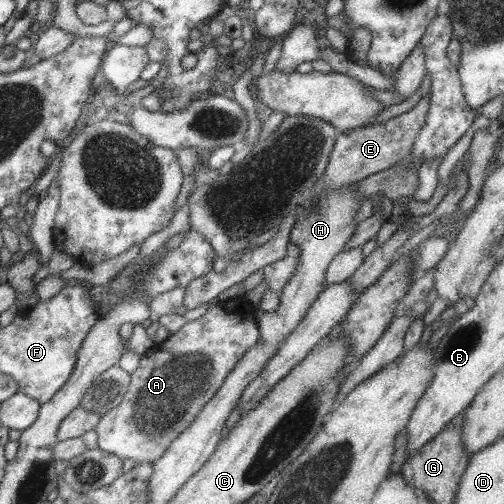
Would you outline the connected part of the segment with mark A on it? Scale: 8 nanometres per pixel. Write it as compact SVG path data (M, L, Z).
M237 295L216 306L207 308L205 313L195 320L187 321L175 333L165 340L154 344L140 357L137 367L130 373L130 381L123 399L112 410L100 415L93 428L96 432L97 449L119 458L132 458L139 462L157 460L169 446L191 424L197 412L211 400L225 376L237 364L237 360L255 344L259 344L259 331L254 318L254 307L245 298Z

